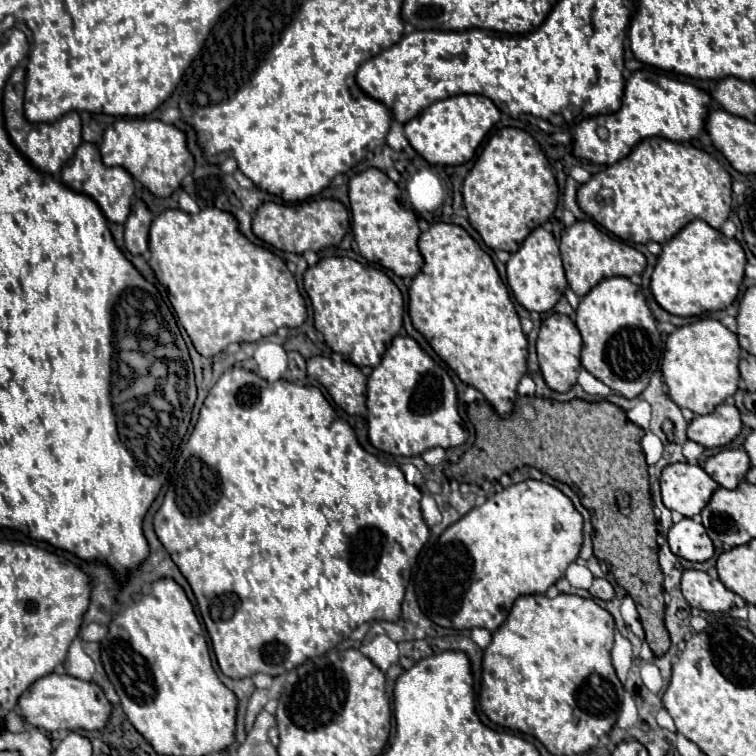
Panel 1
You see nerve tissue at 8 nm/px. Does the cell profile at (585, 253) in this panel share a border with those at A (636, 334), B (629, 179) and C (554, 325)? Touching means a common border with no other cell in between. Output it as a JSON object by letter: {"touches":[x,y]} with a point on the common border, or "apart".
{"A":{"touches":[605,278]},"B":{"touches":[610,233]},"C":"apart"}

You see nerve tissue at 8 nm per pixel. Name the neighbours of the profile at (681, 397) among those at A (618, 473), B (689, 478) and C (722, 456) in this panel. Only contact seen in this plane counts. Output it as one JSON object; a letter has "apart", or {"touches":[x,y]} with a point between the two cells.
{"A":"apart","B":"apart","C":"apart"}

